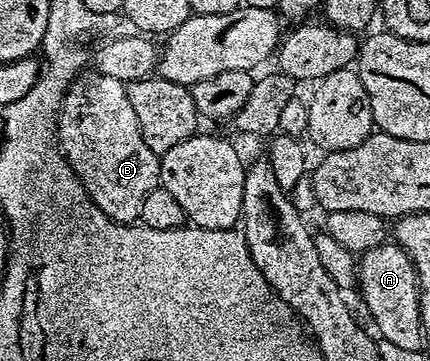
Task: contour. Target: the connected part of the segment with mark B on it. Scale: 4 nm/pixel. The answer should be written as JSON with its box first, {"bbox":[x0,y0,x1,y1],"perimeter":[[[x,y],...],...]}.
{"bbox":[57,68,160,222],"perimeter":[[[94,68],[84,69],[76,76],[59,109],[57,145],[92,204],[114,222],[139,222],[145,196],[160,186],[160,155],[153,153],[149,144],[145,144],[145,136],[141,136],[124,82],[102,75]]]}

